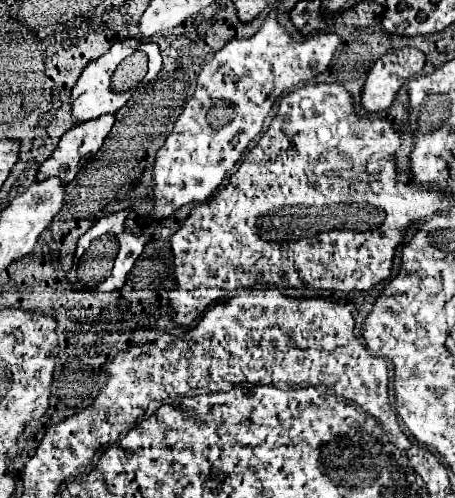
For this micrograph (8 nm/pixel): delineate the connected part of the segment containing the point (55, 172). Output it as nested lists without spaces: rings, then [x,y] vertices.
[[[103,115],[71,127],[61,137],[53,155],[45,163],[41,163],[37,171],[37,181],[59,177],[63,183],[69,183],[79,173],[83,163],[99,151],[113,121],[113,115]]]

